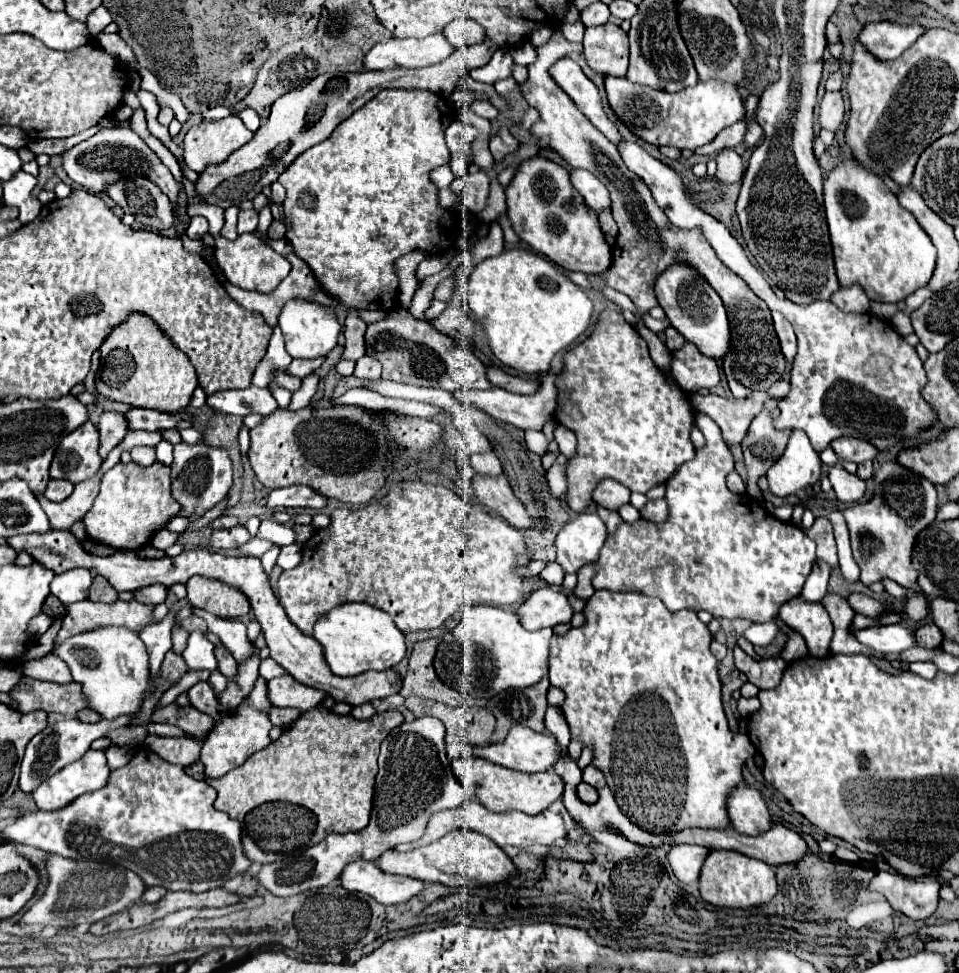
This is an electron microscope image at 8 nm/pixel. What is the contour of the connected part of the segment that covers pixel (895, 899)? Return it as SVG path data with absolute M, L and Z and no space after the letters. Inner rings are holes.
M878 872L870 884L868 890L878 892L886 896L890 906L896 912L906 914L912 920L926 920L934 914L938 906L938 880L928 878L906 878L902 874L890 874L890 872Z

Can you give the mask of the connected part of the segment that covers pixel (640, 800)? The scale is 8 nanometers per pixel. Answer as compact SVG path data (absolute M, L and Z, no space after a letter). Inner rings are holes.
M598 590L594 596L586 602L584 608L586 622L580 628L568 630L566 634L558 636L554 634L550 638L550 660L548 660L548 670L550 670L550 684L564 690L566 700L562 702L562 714L570 726L572 740L578 740L582 748L592 748L594 758L592 766L598 768L606 784L616 798L620 810L642 830L650 834L676 834L686 828L716 828L724 830L730 826L728 810L726 810L726 798L728 794L742 782L742 766L744 762L756 754L756 747L748 735L730 732L726 714L724 714L722 698L720 698L720 678L718 678L718 660L710 652L710 642L712 634L708 632L706 624L698 620L694 610L678 610L670 612L658 598L650 598L644 594L622 594L622 592L608 592L608 590Z

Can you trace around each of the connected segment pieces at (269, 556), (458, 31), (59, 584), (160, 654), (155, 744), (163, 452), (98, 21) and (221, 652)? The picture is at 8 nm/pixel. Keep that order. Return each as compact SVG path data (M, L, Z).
M274 546L274 548L270 548L266 554L262 554L262 556L260 556L260 562L262 562L262 566L264 566L266 576L270 576L272 568L274 568L274 564L276 564L278 554L280 554L280 546Z
M454 20L450 26L446 26L444 36L454 48L464 48L474 42L482 42L484 30L474 20Z
M70 570L64 574L58 574L52 584L50 590L52 594L62 602L62 604L72 604L78 600L86 600L88 598L88 588L92 584L92 574L90 570Z
M187 598L179 599L169 610L163 621L156 625L146 626L140 632L140 638L148 648L150 673L153 677L159 676L165 654L172 648L171 630L175 622L175 616L178 610L187 603Z
M148 736L144 744L162 756L170 764L190 766L200 758L200 742L194 738L162 738L162 736Z
M162 440L158 446L156 446L156 458L162 460L164 466L170 466L172 464L172 444L168 440Z
M98 6L98 8L88 16L88 20L86 20L86 26L88 26L90 36L100 34L110 22L112 22L112 16L110 16L108 8L106 8L106 6Z
M222 645L216 646L214 650L218 662L218 670L228 679L235 680L237 664L230 652Z

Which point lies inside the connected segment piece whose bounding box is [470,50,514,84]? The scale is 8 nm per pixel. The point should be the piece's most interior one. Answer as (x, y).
(499, 67)

